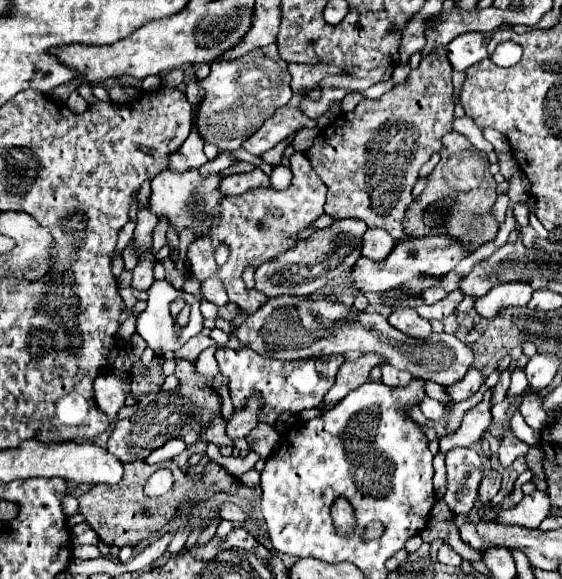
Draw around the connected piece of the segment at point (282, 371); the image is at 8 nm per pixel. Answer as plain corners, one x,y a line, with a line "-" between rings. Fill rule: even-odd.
219,347
215,351
215,359
223,375
229,377
229,391
235,405
235,411
243,409
243,403
249,399
253,391
257,391
265,399
265,407
261,411
261,421
273,425
283,411
299,413
303,409
321,407
325,393
331,389
337,369
345,361
343,355
333,357
317,357
317,359
299,359
299,361
275,361
263,359
255,351
243,349
227,349

